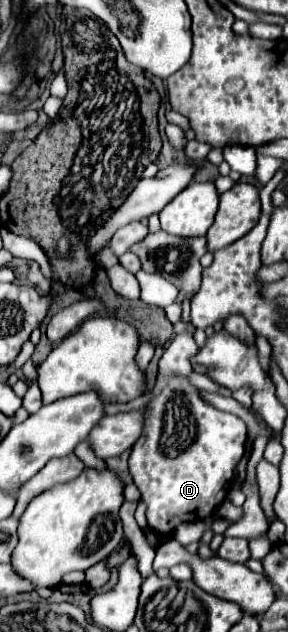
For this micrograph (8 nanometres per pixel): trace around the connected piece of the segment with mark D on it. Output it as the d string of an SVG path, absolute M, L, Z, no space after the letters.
M175 376L169 386L147 406L147 426L143 438L133 446L129 456L129 472L133 476L135 486L141 492L143 502L147 504L147 526L161 536L163 540L173 536L173 530L181 522L197 522L205 520L213 514L213 510L225 500L233 480L235 468L245 454L247 444L247 426L235 414L217 410L205 404L199 398L197 388L181 376Z

